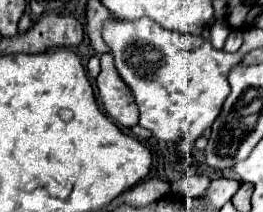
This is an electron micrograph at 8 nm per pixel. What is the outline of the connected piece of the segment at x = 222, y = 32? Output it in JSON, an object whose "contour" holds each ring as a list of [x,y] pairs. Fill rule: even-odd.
{"contour":[[[220,19],[213,25],[211,29],[211,43],[217,47],[217,49],[223,49],[223,43],[225,43],[227,37],[229,36],[230,30],[227,23],[223,23],[223,19]]]}

